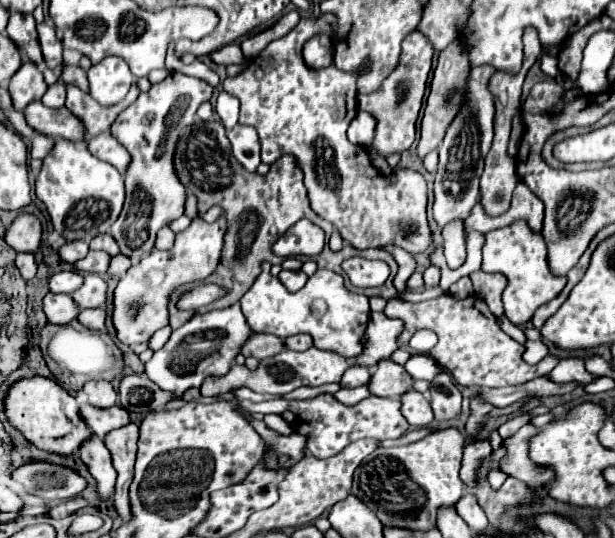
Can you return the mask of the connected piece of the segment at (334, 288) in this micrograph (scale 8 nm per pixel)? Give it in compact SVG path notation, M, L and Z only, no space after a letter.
M264 269L254 285L244 293L240 305L252 331L266 331L278 335L280 339L296 333L308 333L314 339L314 347L338 353L344 359L354 359L364 351L364 337L370 313L368 297L350 293L344 287L342 277L334 271L318 269L300 291L288 293L278 277L272 277L268 269Z

